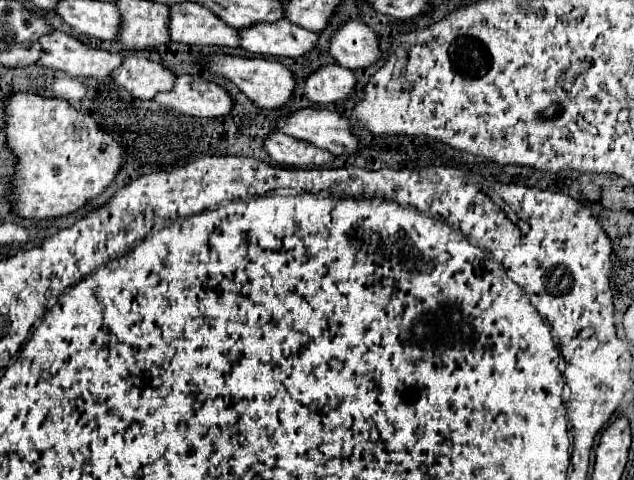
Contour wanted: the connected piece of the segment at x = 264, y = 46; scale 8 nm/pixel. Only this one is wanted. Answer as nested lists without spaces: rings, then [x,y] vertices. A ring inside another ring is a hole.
[[[283,18],[277,22],[257,22],[249,28],[239,28],[237,32],[241,48],[267,56],[297,58],[311,50],[317,42],[317,34],[299,28]]]

